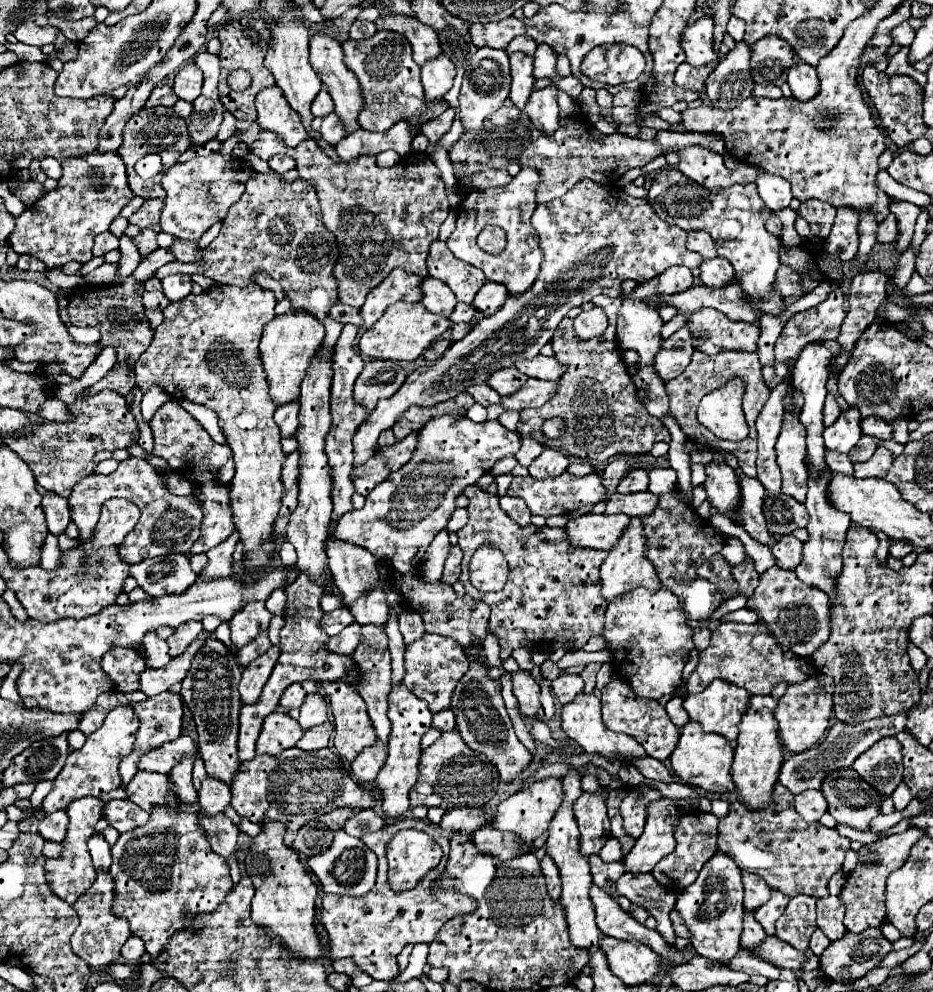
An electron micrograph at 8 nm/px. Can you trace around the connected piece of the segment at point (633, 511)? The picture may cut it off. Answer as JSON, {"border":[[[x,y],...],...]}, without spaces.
{"border":[[[643,491],[643,493],[631,493],[631,495],[621,495],[615,493],[609,501],[607,501],[607,515],[613,513],[623,513],[623,515],[637,515],[637,517],[647,517],[655,511],[655,507],[659,505],[659,497]]]}

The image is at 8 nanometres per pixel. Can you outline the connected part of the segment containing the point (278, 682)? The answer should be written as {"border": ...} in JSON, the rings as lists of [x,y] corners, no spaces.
{"border":[[[301,573],[297,577],[297,581],[291,583],[285,589],[285,593],[287,593],[287,607],[285,607],[285,627],[281,629],[279,661],[277,661],[277,665],[275,665],[275,669],[273,669],[273,673],[267,681],[267,687],[263,687],[261,701],[257,701],[253,705],[241,705],[241,715],[239,715],[239,761],[255,757],[255,741],[259,737],[263,719],[277,709],[283,691],[291,683],[303,683],[305,679],[325,683],[325,681],[339,681],[343,677],[349,679],[349,683],[353,683],[353,685],[357,685],[357,681],[359,681],[359,673],[357,673],[357,667],[355,667],[351,657],[329,653],[323,647],[323,643],[329,639],[329,635],[325,635],[319,627],[319,619],[323,615],[323,611],[319,607],[319,599],[325,595],[323,587],[311,583],[309,577],[305,573]]]}

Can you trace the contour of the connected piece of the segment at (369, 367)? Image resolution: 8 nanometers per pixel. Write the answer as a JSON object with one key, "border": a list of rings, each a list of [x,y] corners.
{"border":[[[369,361],[355,381],[353,399],[365,407],[367,415],[377,407],[379,399],[391,397],[405,383],[407,371],[399,361]]]}

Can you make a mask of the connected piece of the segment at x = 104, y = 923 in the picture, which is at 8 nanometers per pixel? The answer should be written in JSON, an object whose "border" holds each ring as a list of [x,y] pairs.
{"border":[[[97,871],[97,879],[91,885],[89,893],[85,893],[77,899],[75,911],[77,911],[81,923],[71,937],[73,953],[77,957],[81,957],[83,961],[87,961],[93,969],[105,969],[109,963],[115,963],[119,959],[119,951],[121,951],[123,943],[131,937],[129,923],[121,921],[119,917],[113,917],[111,903],[113,903],[113,879],[105,871]]]}

